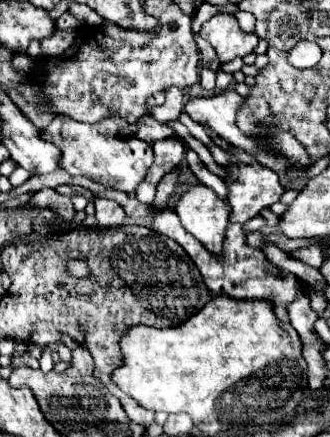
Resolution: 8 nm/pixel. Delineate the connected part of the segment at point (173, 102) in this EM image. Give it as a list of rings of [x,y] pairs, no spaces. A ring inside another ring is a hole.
[[[170,87],[166,89],[166,103],[162,107],[154,107],[152,109],[152,117],[160,123],[168,123],[168,121],[176,121],[178,115],[182,113],[184,107],[184,93],[178,87]]]

